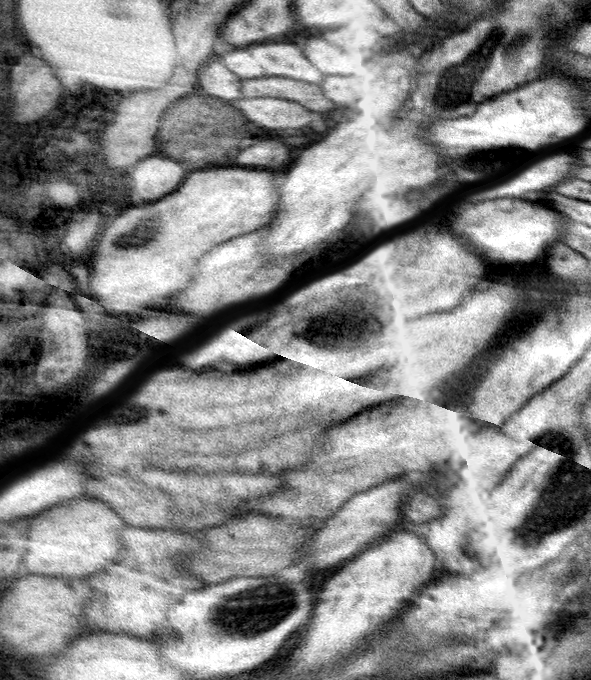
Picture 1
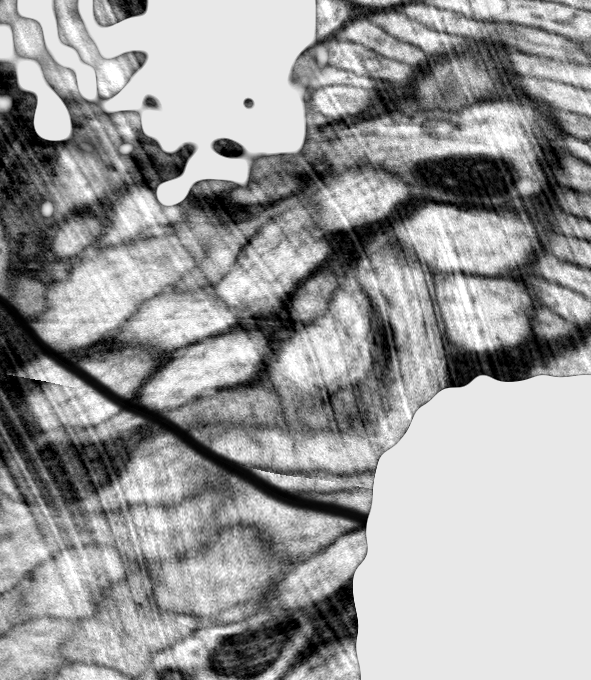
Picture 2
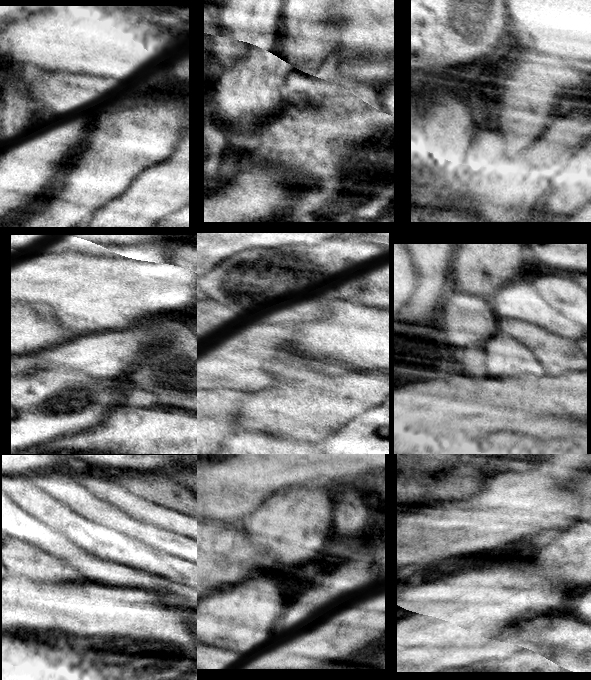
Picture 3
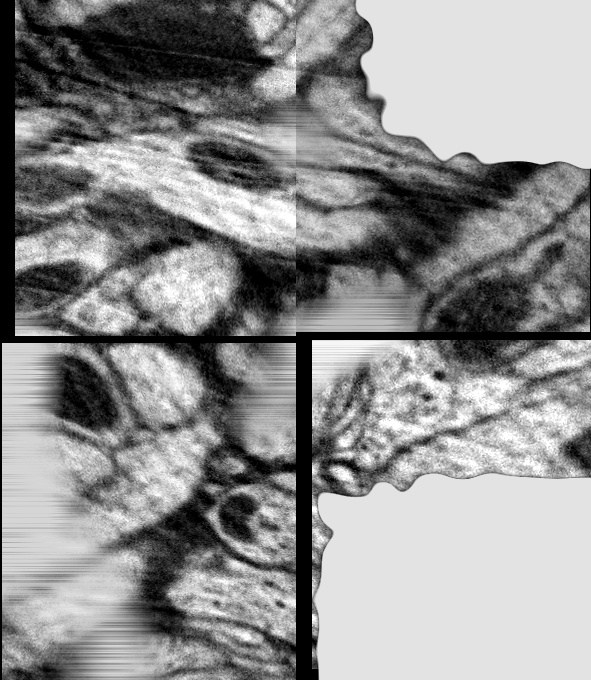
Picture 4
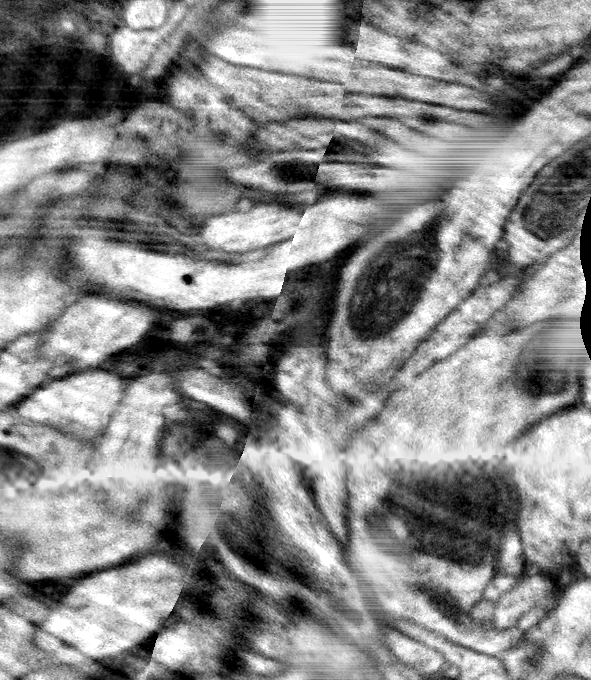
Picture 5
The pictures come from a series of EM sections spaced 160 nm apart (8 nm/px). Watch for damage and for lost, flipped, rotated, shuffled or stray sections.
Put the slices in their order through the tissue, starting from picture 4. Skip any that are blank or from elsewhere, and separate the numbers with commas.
4, 5, 3, 2, 1

